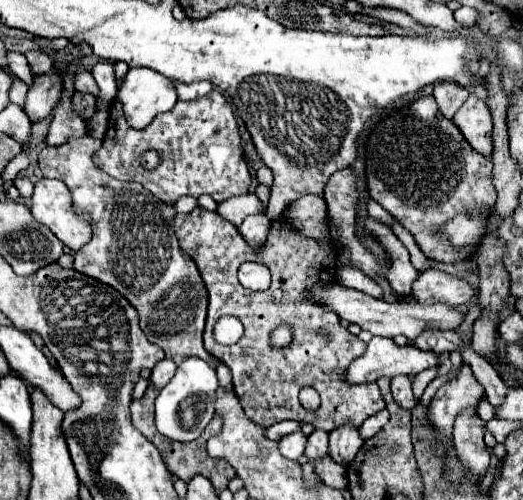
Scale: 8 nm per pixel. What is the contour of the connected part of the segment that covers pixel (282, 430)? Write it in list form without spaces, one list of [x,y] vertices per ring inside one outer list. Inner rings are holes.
[[[285,420],[269,428],[265,428],[264,435],[271,440],[278,441],[284,435],[297,431],[300,428],[301,424],[298,423],[297,421]]]

